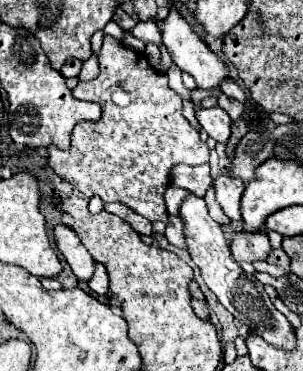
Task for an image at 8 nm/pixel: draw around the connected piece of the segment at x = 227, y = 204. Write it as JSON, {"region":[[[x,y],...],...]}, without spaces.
{"region":[[[220,174],[214,178],[214,192],[216,192],[216,202],[222,206],[222,212],[232,220],[240,222],[240,198],[244,192],[246,184],[240,178],[230,178],[226,174]]]}

